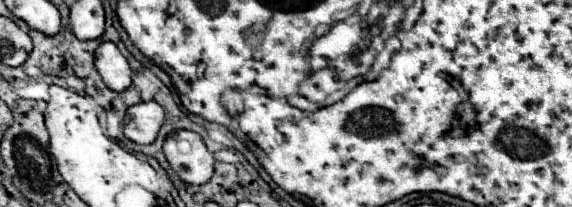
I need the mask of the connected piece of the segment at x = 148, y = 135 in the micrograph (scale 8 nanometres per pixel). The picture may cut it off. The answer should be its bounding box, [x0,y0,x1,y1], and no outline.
[124,101,164,145]

